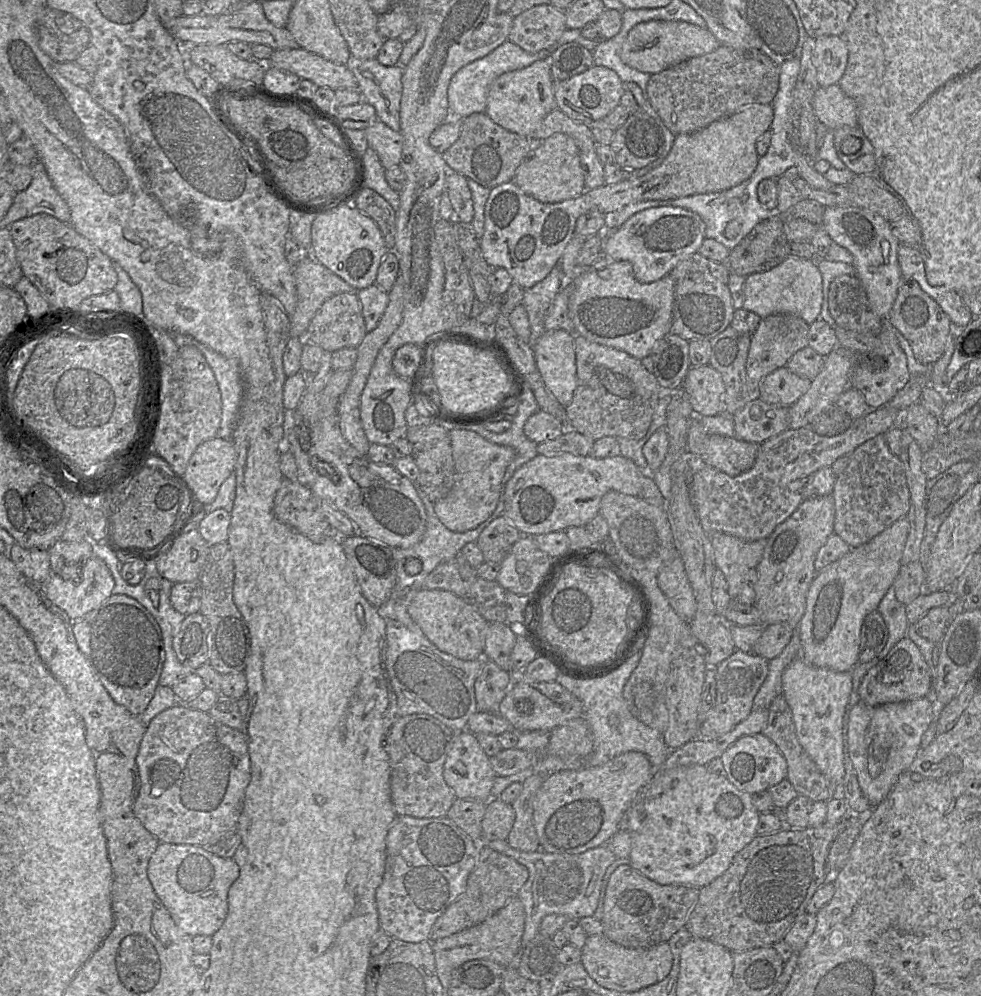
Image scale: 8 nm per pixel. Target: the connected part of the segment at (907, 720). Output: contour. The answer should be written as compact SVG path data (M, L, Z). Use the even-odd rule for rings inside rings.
M927 697L876 707L859 701L852 707L847 727L847 752L854 762L860 787L873 807L887 797L899 776L912 764L932 720L932 705Z

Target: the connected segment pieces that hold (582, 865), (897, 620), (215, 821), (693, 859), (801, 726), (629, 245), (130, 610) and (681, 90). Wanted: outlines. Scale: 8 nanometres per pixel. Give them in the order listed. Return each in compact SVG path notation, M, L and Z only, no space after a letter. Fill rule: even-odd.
M507 840L484 844L514 858L528 869L528 879L517 894L525 911L526 933L521 943L522 950L539 933L542 919L549 914L562 914L578 920L592 916L598 905L605 872L617 858L608 845L604 844L579 854L548 853L541 849L525 852L511 847Z
M892 586L879 603L876 611L883 617L890 636L884 649L879 654L880 661L889 653L896 643L906 637L910 623L906 616L906 605L898 601Z
M178 703L146 726L136 766L140 787L133 811L160 843L202 846L236 828L250 781L248 746L241 730Z
M663 765L655 771L655 776L634 797L629 809L625 812L624 828L631 837L630 864L642 874L661 885L681 884L701 889L721 876L731 865L734 857L756 836L756 829L760 818L760 812L752 801L752 794L738 789L727 776L712 773L706 765L679 766L664 770Z
M797 656L784 670L782 686L800 744L819 770L835 785L841 785L845 776L843 718L853 687L851 673L816 667Z
M678 206L651 207L639 211L619 228L611 231L603 243L604 256L612 261L629 261L634 276L641 283L656 281L681 261L698 252L705 237L706 225L695 212Z
M112 594L107 600L105 600L99 607L86 613L79 619L74 620L73 634L80 651L89 660L97 679L102 683L104 688L107 690L111 698L115 703L124 706L132 715L140 715L147 708L149 702L154 696L155 689L158 686L159 677L163 668L165 659L164 642L162 632L159 624L157 623L154 616L137 600L124 595L124 594Z
M721 45L716 50L686 59L652 74L647 96L665 126L675 135L699 131L712 122L731 116L751 104L771 104L779 89L779 66L759 49L737 50Z

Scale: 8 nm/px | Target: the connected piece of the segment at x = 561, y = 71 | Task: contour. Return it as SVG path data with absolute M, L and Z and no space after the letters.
M570 42L555 48L550 63L554 81L563 81L591 68L594 65L594 54L581 44Z

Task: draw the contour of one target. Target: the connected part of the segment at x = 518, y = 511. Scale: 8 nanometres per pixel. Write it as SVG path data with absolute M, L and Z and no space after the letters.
M571 453L555 457L538 454L518 468L506 483L502 492L502 516L523 535L585 527L599 513L601 499L607 492L615 490L640 497L644 477L644 472L631 459L621 455L595 458Z

